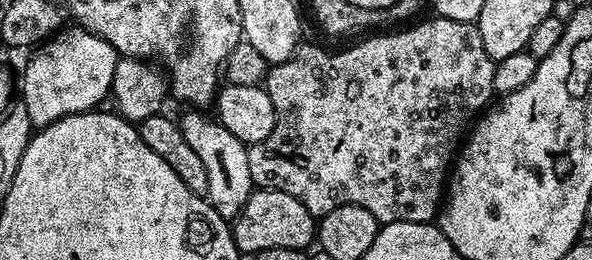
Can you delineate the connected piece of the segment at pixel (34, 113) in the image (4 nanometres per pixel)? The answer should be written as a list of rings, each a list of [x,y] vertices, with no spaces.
[[[79,26],[65,27],[55,36],[44,41],[31,53],[32,61],[24,68],[24,77],[18,80],[18,94],[26,110],[33,129],[39,130],[58,122],[67,116],[93,111],[105,99],[109,99],[112,90],[112,79],[118,54],[110,42],[98,38],[98,34],[86,31]]]

